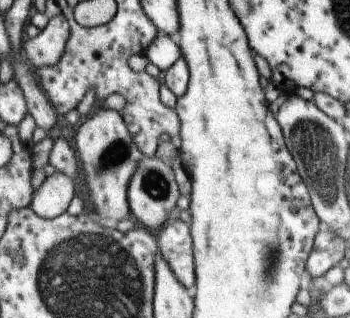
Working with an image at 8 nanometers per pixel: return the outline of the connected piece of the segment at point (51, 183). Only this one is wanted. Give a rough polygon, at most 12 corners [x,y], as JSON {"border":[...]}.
{"border":[[56,171],[34,191],[30,206],[43,219],[69,209],[72,178]]}

